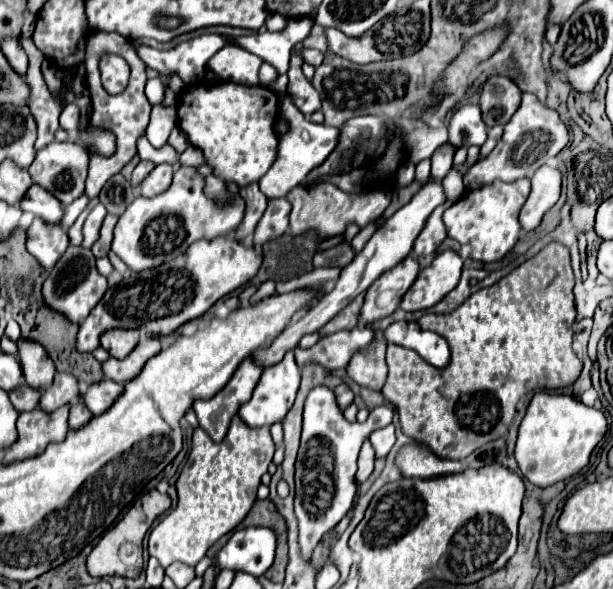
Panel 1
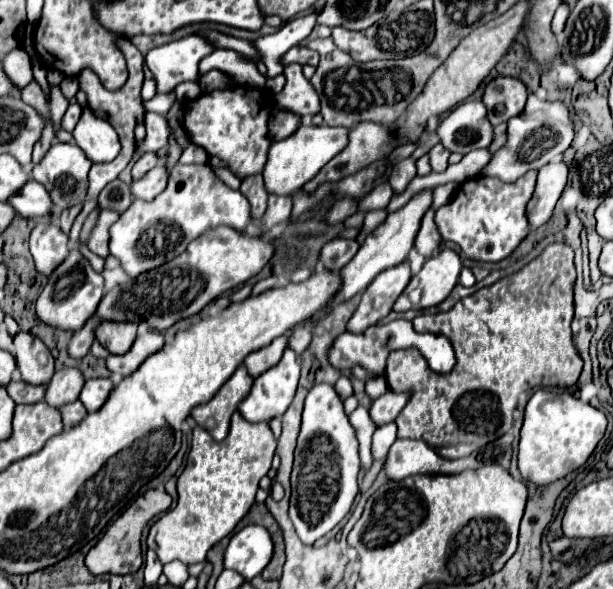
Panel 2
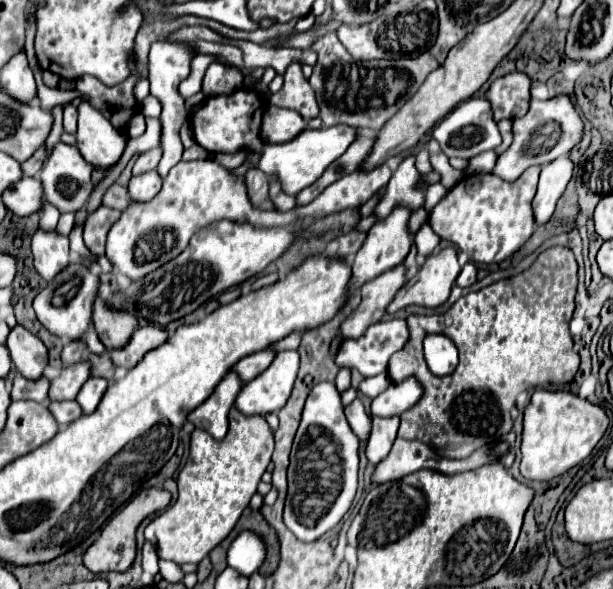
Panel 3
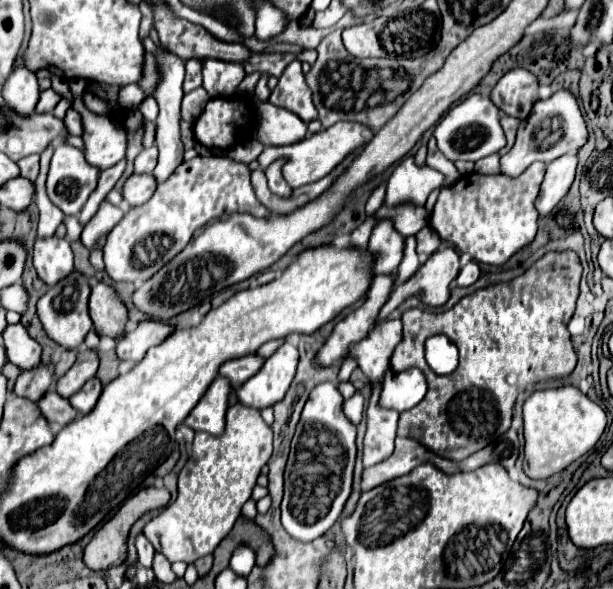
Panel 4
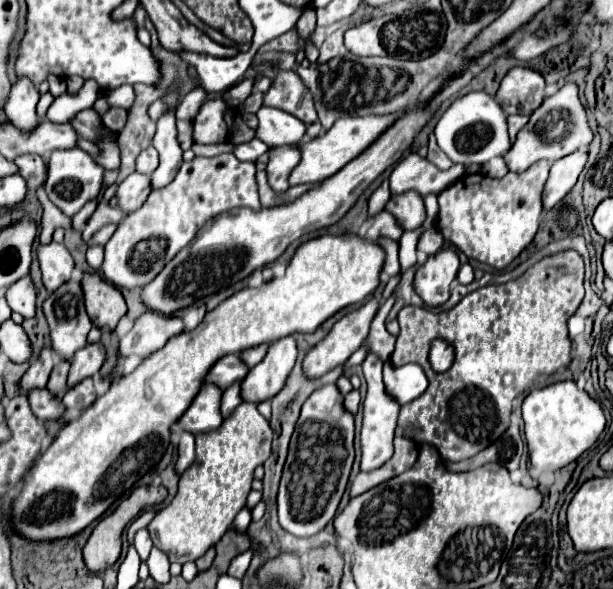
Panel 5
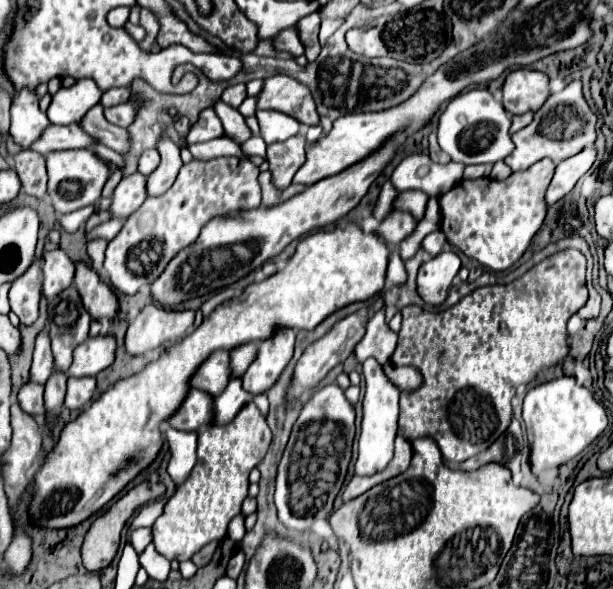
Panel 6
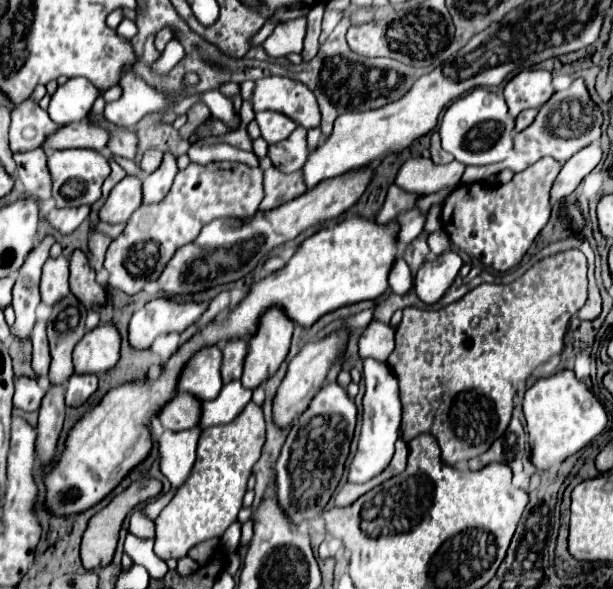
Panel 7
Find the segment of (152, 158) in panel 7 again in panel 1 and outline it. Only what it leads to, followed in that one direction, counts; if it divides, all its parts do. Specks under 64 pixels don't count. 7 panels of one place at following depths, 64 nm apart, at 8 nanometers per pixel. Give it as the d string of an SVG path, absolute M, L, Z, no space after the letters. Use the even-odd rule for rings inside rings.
M140 160L138 162L138 166L134 168L134 172L132 172L132 186L136 188L150 172L152 172L152 168L154 168L156 164L154 162L148 162L148 160Z

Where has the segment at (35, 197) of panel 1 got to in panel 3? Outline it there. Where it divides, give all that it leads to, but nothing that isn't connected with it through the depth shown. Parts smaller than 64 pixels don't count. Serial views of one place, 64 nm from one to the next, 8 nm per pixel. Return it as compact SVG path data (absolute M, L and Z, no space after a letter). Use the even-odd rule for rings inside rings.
M24 176L16 184L12 184L12 188L8 188L8 192L4 192L2 202L16 216L30 216L40 210L42 196L44 194L42 194L40 182L36 178Z

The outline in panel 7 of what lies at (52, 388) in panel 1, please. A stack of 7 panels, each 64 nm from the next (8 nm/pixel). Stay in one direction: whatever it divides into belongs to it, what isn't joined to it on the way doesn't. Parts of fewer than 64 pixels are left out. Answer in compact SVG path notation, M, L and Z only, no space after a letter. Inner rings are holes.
M114 322L100 324L86 332L74 348L74 372L106 372L120 358L120 332Z

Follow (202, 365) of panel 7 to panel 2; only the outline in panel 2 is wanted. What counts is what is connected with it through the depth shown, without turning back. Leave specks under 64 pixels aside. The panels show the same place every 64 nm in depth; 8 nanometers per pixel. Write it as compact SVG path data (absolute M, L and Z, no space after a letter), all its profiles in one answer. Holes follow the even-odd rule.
M280 336L270 346L252 352L250 356L244 358L244 366L246 366L248 374L252 378L258 378L262 372L266 372L268 368L272 368L280 360L280 356L282 356L284 350L286 350L286 336Z

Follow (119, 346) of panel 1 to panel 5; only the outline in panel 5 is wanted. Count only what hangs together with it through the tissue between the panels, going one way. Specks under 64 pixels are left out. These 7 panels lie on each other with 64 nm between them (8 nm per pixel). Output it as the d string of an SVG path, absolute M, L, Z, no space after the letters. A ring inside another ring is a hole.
M84 274L82 288L84 288L86 312L92 324L98 328L114 330L118 320L126 314L122 292L116 290L110 282L106 282L98 274Z

